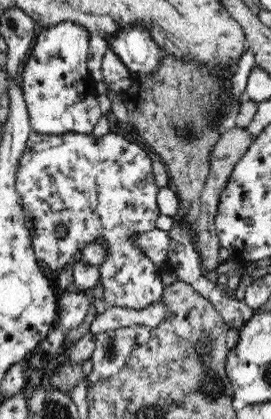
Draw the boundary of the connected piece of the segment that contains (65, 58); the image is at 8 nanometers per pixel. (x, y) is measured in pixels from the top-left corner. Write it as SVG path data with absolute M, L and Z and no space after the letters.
M72 21L46 26L36 37L31 55L29 55L21 74L21 80L23 81L22 94L27 104L33 132L47 135L61 135L69 132L90 135L94 125L97 125L99 119L104 117L99 104L97 104L96 81L91 78L87 68L90 39L91 32L85 26Z

